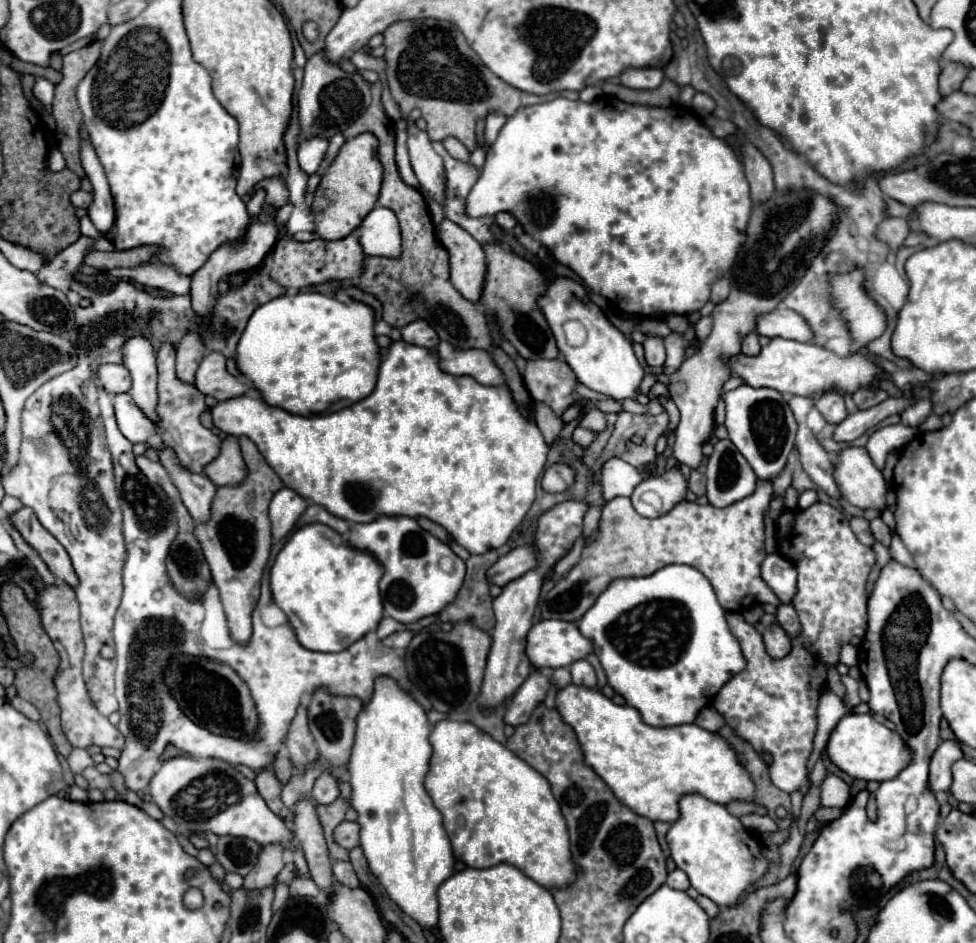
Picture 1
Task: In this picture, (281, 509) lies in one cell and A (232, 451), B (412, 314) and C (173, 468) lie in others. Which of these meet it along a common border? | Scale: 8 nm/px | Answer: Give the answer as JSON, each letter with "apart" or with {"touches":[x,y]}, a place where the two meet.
{"A":"apart","B":"apart","C":"apart"}

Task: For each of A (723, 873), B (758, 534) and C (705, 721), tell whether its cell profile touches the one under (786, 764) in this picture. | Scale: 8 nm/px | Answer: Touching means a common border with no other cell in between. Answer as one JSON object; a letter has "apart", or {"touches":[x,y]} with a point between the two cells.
{"A":"apart","B":{"touches":[734,611]},"C":{"touches":[719,713]}}

